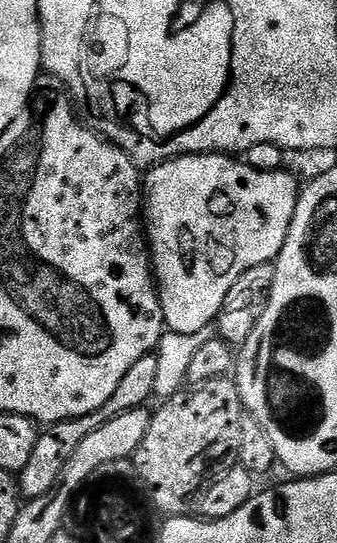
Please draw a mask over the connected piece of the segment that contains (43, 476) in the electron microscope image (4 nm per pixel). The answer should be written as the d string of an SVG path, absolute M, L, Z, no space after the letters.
M150 355L139 359L139 363L135 363L135 367L131 367L131 371L127 371L127 375L123 375L123 383L119 383L119 387L115 387L115 395L111 395L103 412L83 415L79 419L60 421L58 425L48 426L47 431L38 436L35 451L31 451L31 459L27 459L27 467L23 467L19 474L22 498L32 499L55 488L59 475L63 471L67 459L71 459L75 447L79 443L83 443L83 439L87 439L87 435L91 435L91 431L95 431L107 418L119 415L128 409L142 408L146 404L145 400L154 396L156 366L156 356Z

